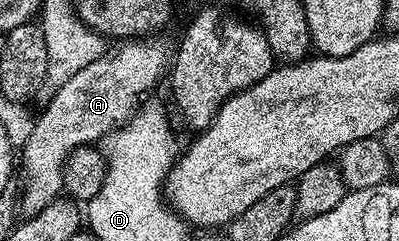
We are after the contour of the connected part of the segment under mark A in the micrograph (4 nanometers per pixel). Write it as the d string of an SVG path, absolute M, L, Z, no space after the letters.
M158 37L123 42L115 55L104 53L84 65L80 73L68 77L68 81L61 83L49 96L46 111L37 112L32 133L20 148L20 171L22 167L22 175L26 178L26 188L18 195L18 213L22 219L36 217L40 209L59 198L63 190L62 171L71 151L97 144L110 132L129 123L139 110L138 102L161 79L163 82L168 71L168 51L166 55L161 41L154 38Z

